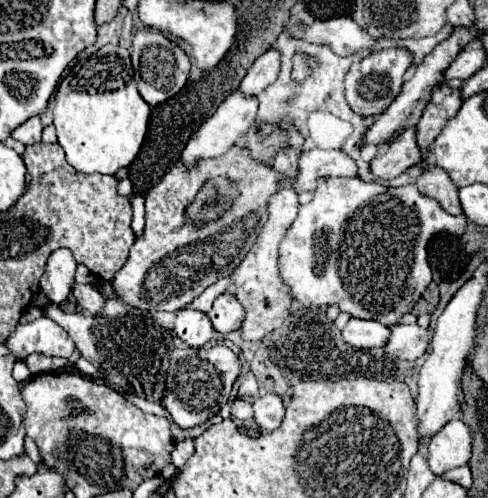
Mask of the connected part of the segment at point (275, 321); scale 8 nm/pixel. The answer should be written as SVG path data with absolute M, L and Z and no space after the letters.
M290 124L286 128L286 132L288 132L288 140L278 150L278 154L290 158L290 168L286 172L280 172L280 176L282 176L280 178L280 188L268 202L268 222L264 224L260 236L256 238L256 244L252 246L248 256L242 260L242 264L232 272L232 282L236 286L236 298L246 310L246 320L240 328L244 340L262 340L268 332L280 328L282 322L290 316L292 298L288 294L288 288L284 286L284 282L278 276L278 244L284 238L290 224L294 222L294 218L298 214L298 208L300 208L298 192L294 190L292 184L294 184L296 174L298 174L298 160L300 160L300 154L302 154L304 138L294 124Z

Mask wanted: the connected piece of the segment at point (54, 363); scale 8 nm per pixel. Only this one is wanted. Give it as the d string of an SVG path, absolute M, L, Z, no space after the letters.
M30 354L26 360L26 366L32 370L32 374L46 374L46 372L56 372L64 366L68 366L66 358L50 358L44 354Z

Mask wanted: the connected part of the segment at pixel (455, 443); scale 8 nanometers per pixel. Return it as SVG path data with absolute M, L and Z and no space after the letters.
M450 420L428 444L428 464L434 474L468 464L472 456L470 428L460 420Z

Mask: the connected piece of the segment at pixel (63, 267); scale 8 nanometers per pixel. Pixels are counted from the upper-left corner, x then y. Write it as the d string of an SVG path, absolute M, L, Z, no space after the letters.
M60 248L48 258L48 266L42 276L40 290L46 294L50 302L62 304L68 300L68 294L72 292L74 274L76 274L74 256L70 254L70 250Z

